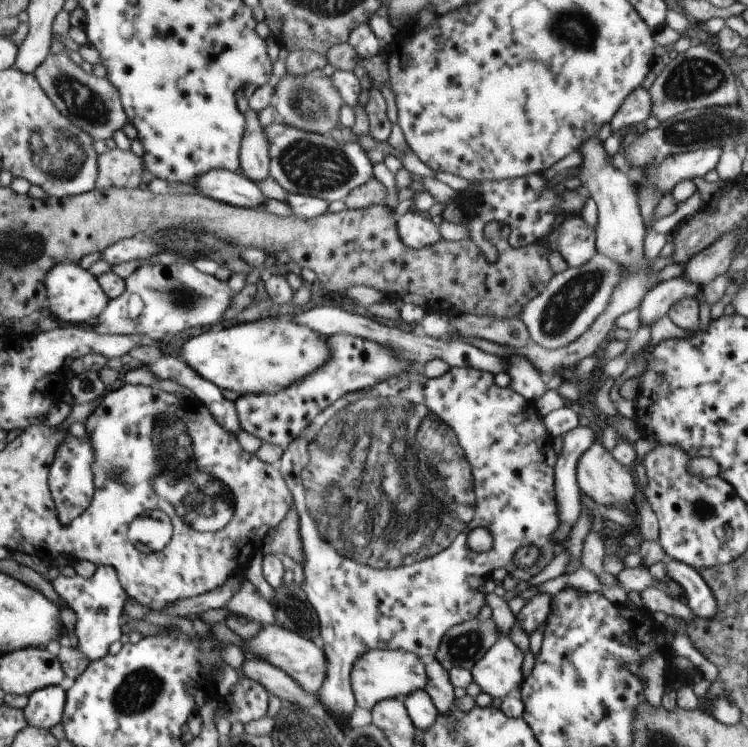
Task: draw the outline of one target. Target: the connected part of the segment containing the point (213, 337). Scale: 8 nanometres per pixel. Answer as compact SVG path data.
M289 316L267 317L232 325L223 324L220 328L225 330L204 331L190 338L181 346L178 356L199 376L215 382L221 388L238 392L241 396L275 394L279 390L287 389L293 382L307 378L309 374L313 374L313 370L319 370L321 366L327 365L332 357L332 348L329 348L328 340L323 335L317 334L315 330L309 330L307 326L299 326Z

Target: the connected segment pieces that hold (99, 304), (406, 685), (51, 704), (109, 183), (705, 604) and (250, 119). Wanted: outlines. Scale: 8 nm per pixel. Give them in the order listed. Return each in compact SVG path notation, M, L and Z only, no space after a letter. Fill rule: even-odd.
M73 262L54 266L48 272L45 284L48 290L48 309L57 319L69 325L87 326L96 323L111 300L109 295L105 294L99 278L93 276L88 269L81 268L79 264Z
M373 649L364 653L352 665L352 694L359 708L370 710L376 702L387 698L407 697L415 690L424 690L428 684L427 667L419 662L419 656L403 649Z
M61 686L47 687L30 695L25 716L31 726L47 729L61 723L65 708L65 691Z
M106 150L100 155L97 189L139 188L145 172L144 157L131 150Z
M666 558L665 574L674 582L677 582L683 590L686 605L694 616L699 618L713 618L715 616L715 599L711 589L699 576L697 569L685 563Z
M251 108L243 116L247 119L247 132L244 133L240 148L240 170L253 182L261 182L268 177L271 164L268 139L263 134L257 113Z

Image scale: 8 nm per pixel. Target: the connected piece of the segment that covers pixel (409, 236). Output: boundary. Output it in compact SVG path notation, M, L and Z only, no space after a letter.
M417 210L415 212L407 211L405 214L397 216L395 221L404 245L412 247L413 250L435 244L442 238L430 217Z

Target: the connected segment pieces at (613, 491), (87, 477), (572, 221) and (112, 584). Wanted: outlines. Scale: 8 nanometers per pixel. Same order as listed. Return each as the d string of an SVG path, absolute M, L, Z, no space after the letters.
M596 442L577 460L575 476L580 492L603 507L627 504L635 492L629 472Z
M88 434L84 438L69 435L59 449L56 461L49 470L49 486L60 514L61 522L71 524L79 516L83 516L91 506L96 496L96 473L93 465L96 464L96 449L92 446L92 439Z
M569 214L542 239L545 246L553 246L568 267L585 264L596 253L596 234L583 222L580 214Z
M105 565L96 568L95 574L88 579L79 575L75 577L59 575L51 583L58 596L76 614L74 632L78 639L77 647L90 661L103 660L109 652L109 646L119 640L123 634L122 616L126 612L125 608L130 598L128 591L121 584L117 569Z

